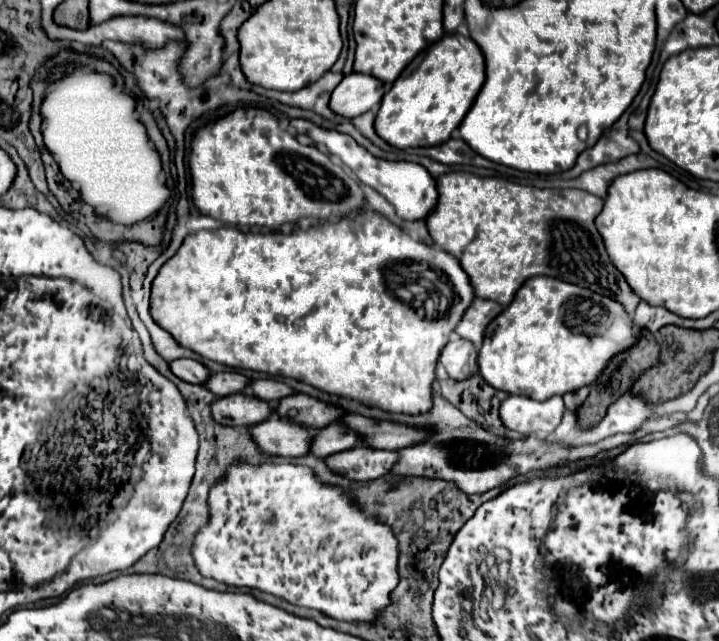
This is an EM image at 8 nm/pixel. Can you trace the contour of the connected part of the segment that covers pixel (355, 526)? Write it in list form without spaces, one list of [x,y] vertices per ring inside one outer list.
[[[232,464],[228,466],[226,478],[210,488],[208,504],[210,524],[200,528],[192,548],[202,576],[232,586],[258,588],[290,604],[314,608],[346,622],[374,622],[376,614],[390,604],[388,594],[398,584],[396,536],[390,526],[370,520],[341,487],[320,484],[308,466]]]

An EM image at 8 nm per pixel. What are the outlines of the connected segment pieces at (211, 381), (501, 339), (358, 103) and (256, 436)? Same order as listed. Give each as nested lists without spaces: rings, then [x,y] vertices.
[[[218,372],[208,376],[204,386],[214,394],[214,396],[226,396],[234,392],[242,392],[250,380],[238,372]]]
[[[536,276],[530,278],[520,288],[520,292],[516,292],[514,302],[506,306],[502,314],[492,322],[492,328],[486,332],[484,344],[480,348],[478,370],[482,378],[498,390],[534,400],[548,400],[552,396],[576,392],[584,386],[594,386],[606,370],[608,362],[614,356],[630,350],[636,342],[638,334],[634,332],[632,318],[620,302],[558,278]]]
[[[352,72],[342,78],[332,92],[330,110],[344,118],[356,118],[380,104],[384,96],[384,84],[368,74]]]
[[[274,412],[262,424],[254,424],[248,428],[258,450],[266,456],[284,456],[296,458],[304,456],[310,450],[310,436],[312,432],[298,426],[296,422],[282,420]]]

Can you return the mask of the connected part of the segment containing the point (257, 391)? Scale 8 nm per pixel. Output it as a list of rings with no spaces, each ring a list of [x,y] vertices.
[[[272,378],[252,380],[248,384],[248,388],[250,388],[248,392],[252,392],[252,396],[258,396],[260,400],[266,400],[270,406],[274,406],[280,398],[292,394],[292,390],[284,382],[278,382],[278,380],[272,380]]]

